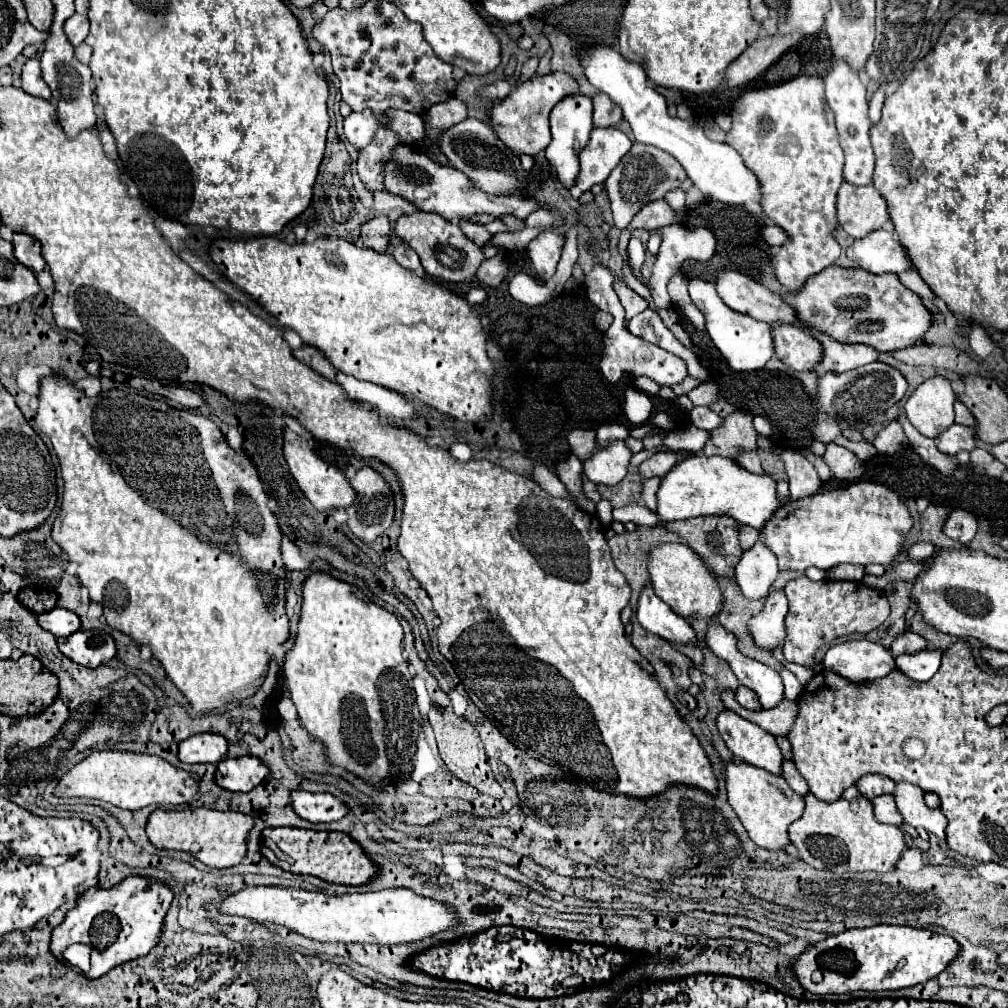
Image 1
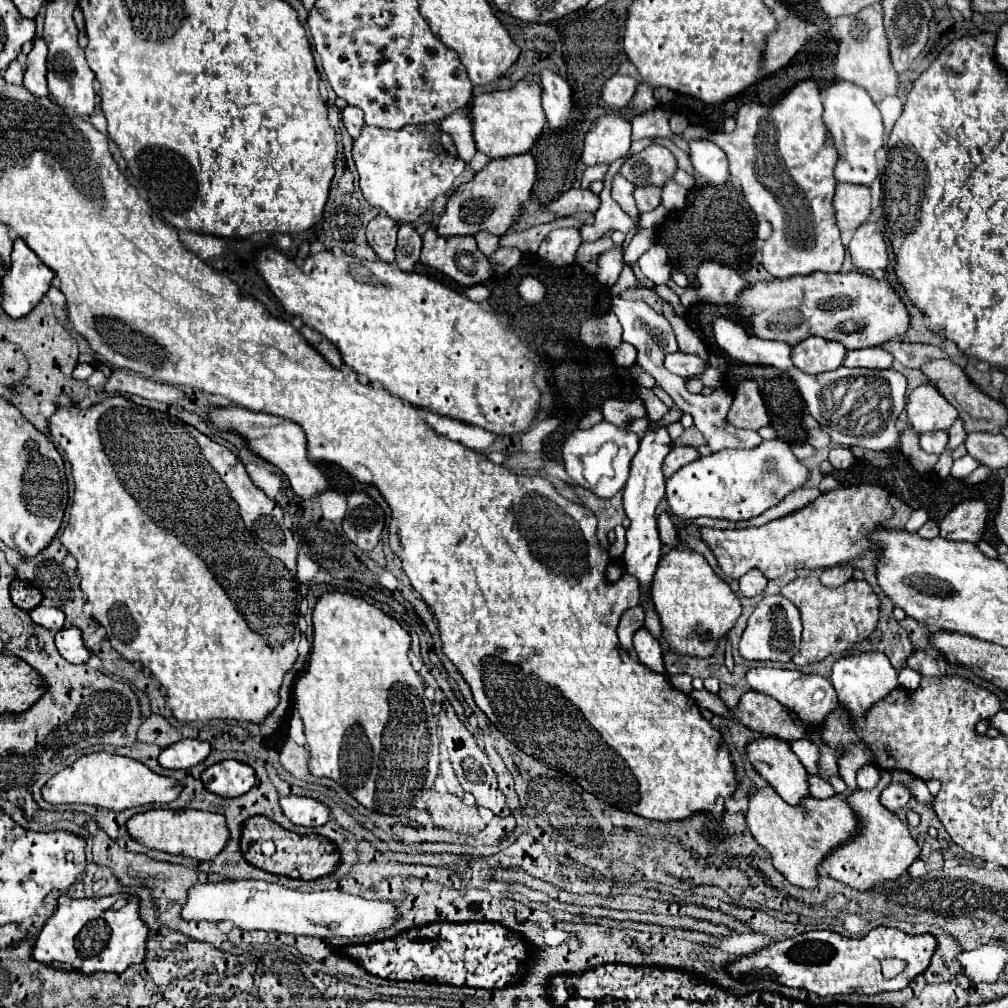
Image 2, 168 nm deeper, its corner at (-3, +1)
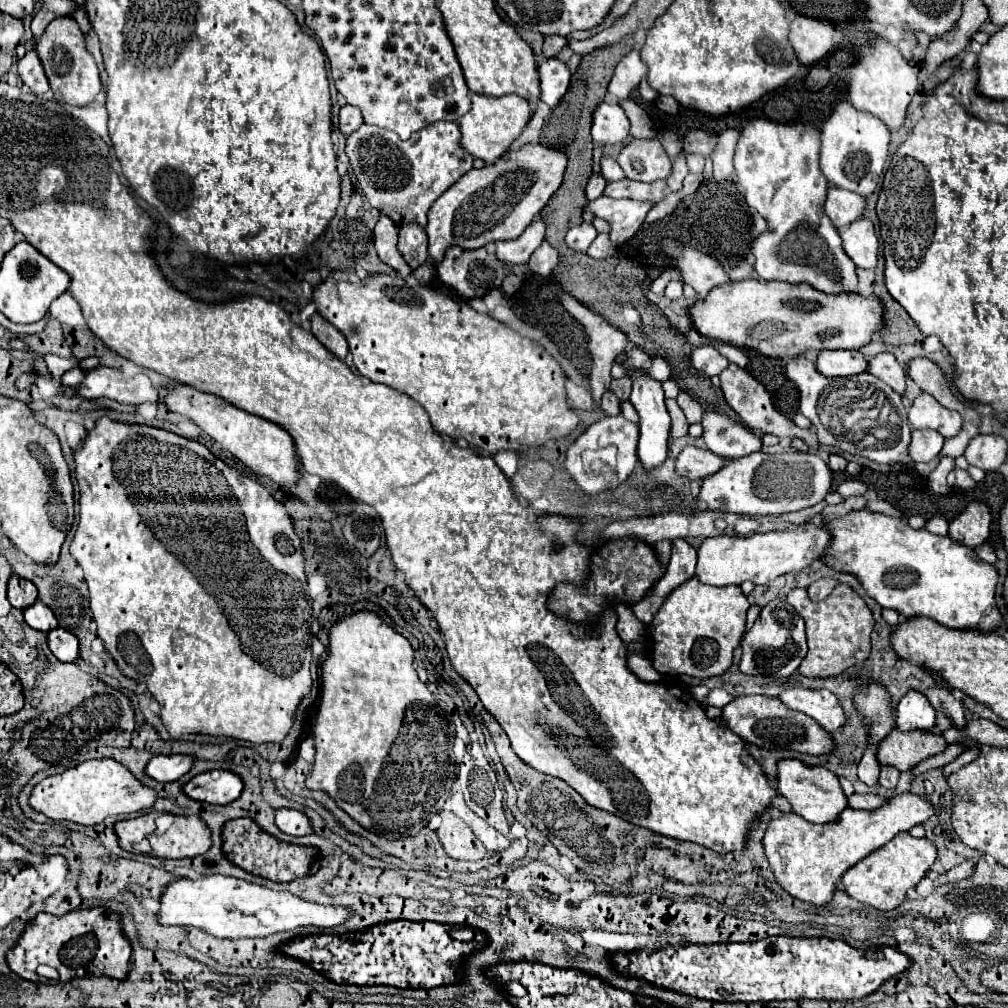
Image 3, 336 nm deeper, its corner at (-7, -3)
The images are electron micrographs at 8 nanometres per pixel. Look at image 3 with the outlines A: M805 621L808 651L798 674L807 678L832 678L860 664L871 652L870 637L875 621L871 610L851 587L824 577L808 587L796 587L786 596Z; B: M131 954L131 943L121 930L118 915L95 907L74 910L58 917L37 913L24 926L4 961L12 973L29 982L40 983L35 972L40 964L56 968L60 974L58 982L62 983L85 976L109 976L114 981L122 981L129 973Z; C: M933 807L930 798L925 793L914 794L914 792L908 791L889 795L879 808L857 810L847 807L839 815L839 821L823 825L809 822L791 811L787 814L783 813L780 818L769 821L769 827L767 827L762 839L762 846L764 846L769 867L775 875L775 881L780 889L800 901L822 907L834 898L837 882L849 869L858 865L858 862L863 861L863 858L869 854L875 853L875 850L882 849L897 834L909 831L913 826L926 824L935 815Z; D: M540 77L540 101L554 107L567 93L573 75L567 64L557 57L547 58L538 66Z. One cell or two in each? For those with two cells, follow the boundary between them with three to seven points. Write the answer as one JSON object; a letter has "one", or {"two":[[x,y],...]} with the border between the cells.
{"A":{"two":[[836,583],[834,588],[823,599],[818,601],[813,601],[807,595],[806,587]]},"B":"one","C":"one","D":"one"}

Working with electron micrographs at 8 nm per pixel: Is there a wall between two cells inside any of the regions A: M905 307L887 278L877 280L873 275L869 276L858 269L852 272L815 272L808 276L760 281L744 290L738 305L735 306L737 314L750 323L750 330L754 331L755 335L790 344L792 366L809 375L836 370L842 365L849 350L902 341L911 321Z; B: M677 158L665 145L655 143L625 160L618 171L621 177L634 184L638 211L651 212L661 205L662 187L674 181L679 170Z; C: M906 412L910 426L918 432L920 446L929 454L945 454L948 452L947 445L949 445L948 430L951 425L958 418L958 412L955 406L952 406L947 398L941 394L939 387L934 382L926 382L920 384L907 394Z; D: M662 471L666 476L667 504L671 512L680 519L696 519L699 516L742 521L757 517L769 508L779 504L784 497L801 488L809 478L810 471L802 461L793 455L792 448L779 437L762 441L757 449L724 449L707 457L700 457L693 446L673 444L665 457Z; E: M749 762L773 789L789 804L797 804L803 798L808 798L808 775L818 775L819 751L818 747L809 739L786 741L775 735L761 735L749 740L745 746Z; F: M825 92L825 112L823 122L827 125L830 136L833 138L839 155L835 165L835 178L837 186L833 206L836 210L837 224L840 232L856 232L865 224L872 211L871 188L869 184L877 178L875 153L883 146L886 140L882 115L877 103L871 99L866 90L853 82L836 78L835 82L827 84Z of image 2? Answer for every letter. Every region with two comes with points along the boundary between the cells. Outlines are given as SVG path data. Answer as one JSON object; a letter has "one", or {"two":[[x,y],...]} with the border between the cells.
{"A":{"two":[[792,347],[796,342],[808,335],[820,335],[827,339],[838,341],[848,350]]},"B":{"two":[[634,187],[654,185],[660,189]]},"C":{"two":[[947,431],[933,430],[920,435]]},"D":{"two":[[699,457],[682,465],[666,479]]},"E":{"two":[[788,741],[788,746],[808,774]]},"F":{"two":[[837,183],[859,183],[868,186]]}}

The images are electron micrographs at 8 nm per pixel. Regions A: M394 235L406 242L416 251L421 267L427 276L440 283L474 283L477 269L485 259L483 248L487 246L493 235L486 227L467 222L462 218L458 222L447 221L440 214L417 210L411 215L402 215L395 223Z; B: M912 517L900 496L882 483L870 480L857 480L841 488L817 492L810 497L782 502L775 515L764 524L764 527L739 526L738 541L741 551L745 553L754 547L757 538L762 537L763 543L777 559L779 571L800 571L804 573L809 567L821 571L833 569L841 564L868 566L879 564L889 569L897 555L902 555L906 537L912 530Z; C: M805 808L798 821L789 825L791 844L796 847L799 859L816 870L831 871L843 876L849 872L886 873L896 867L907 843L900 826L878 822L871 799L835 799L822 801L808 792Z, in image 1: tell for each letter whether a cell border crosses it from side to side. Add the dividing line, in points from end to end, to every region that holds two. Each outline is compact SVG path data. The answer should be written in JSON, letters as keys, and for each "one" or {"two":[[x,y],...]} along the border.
{"A":{"two":[[458,222],[459,228],[475,244],[482,248]]},"B":"one","C":"one"}

